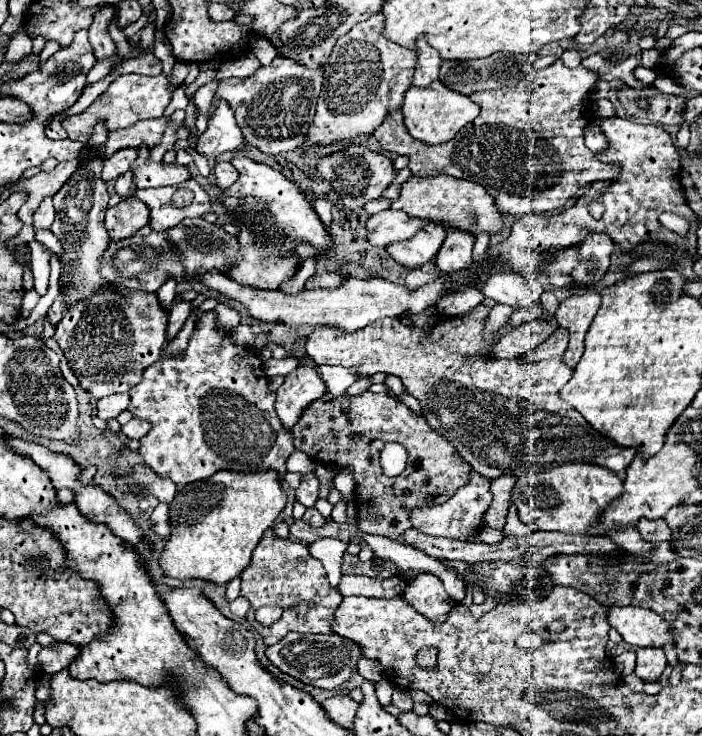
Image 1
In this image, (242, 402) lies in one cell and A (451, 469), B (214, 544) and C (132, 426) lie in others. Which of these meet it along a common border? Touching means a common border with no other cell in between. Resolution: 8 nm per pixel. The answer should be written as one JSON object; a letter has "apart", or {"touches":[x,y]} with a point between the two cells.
{"A":{"touches":[293,439]},"B":{"touches":[233,470]},"C":{"touches":[146,421]}}

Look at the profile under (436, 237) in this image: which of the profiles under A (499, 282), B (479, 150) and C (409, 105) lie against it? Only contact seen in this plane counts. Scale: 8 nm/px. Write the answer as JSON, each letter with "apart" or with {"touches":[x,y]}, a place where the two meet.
{"A":"apart","B":"apart","C":"apart"}

